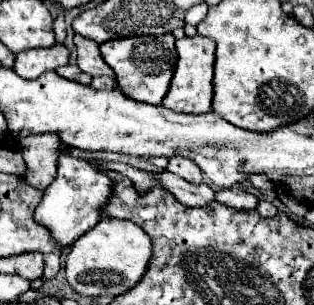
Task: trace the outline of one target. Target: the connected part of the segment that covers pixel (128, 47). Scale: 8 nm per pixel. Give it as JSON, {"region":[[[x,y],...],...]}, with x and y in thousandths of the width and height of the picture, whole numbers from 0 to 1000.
{"region":[[[427,118],[427,125],[376,125],[344,131],[318,151],[325,190],[369,236],[376,289],[420,328],[465,334],[503,348],[516,315],[529,315],[554,223],[561,223],[561,157],[554,118]]]}

